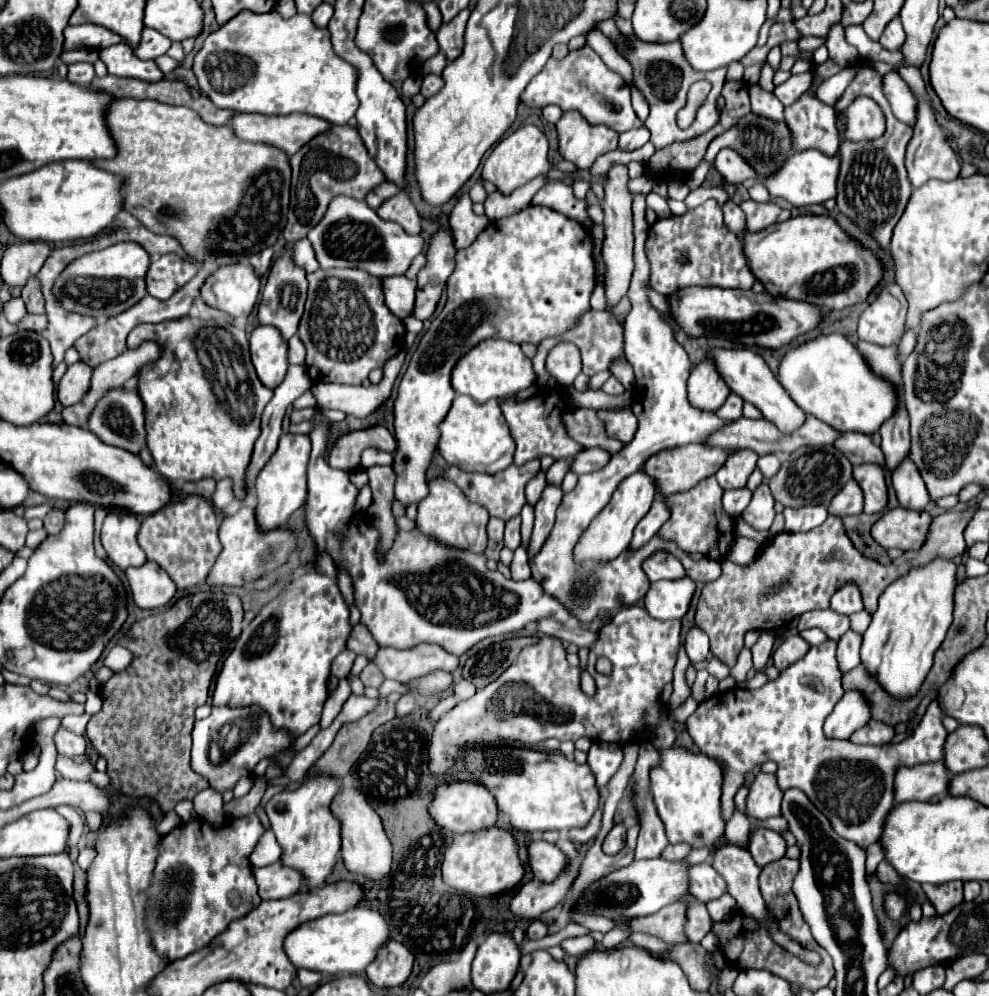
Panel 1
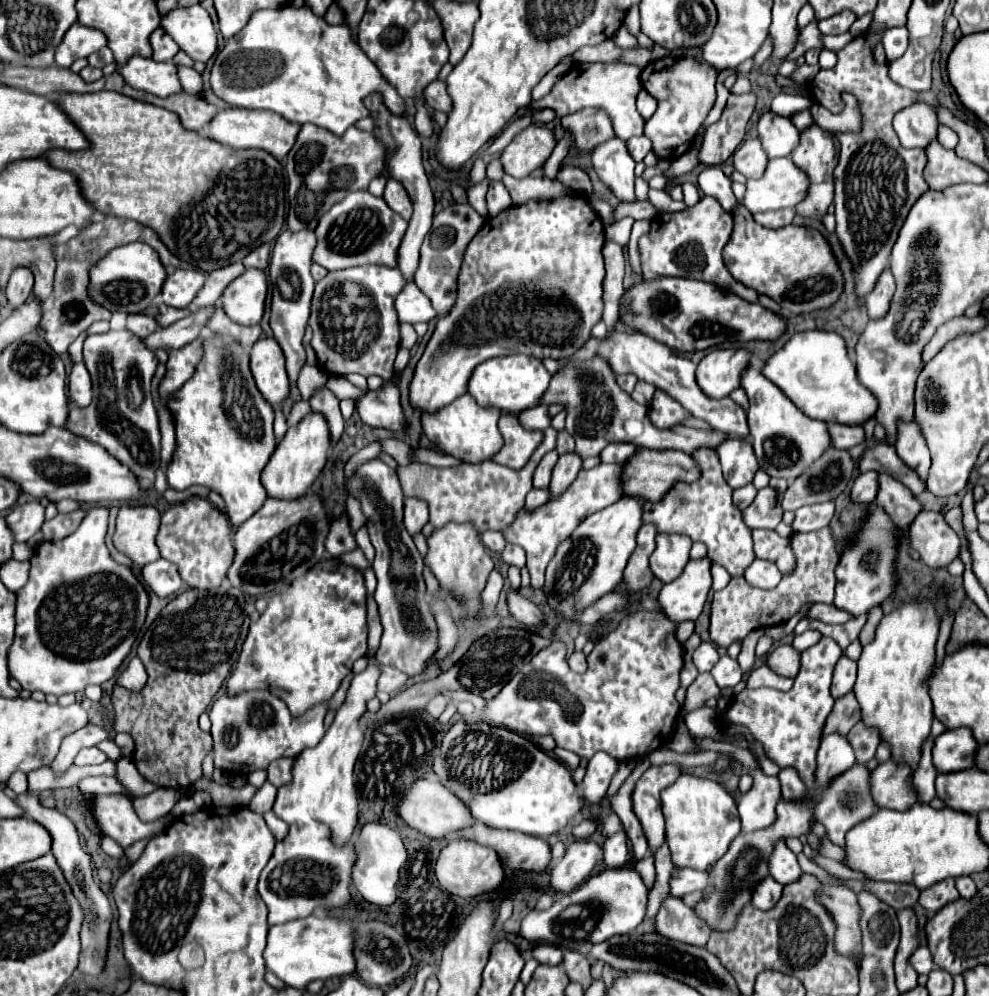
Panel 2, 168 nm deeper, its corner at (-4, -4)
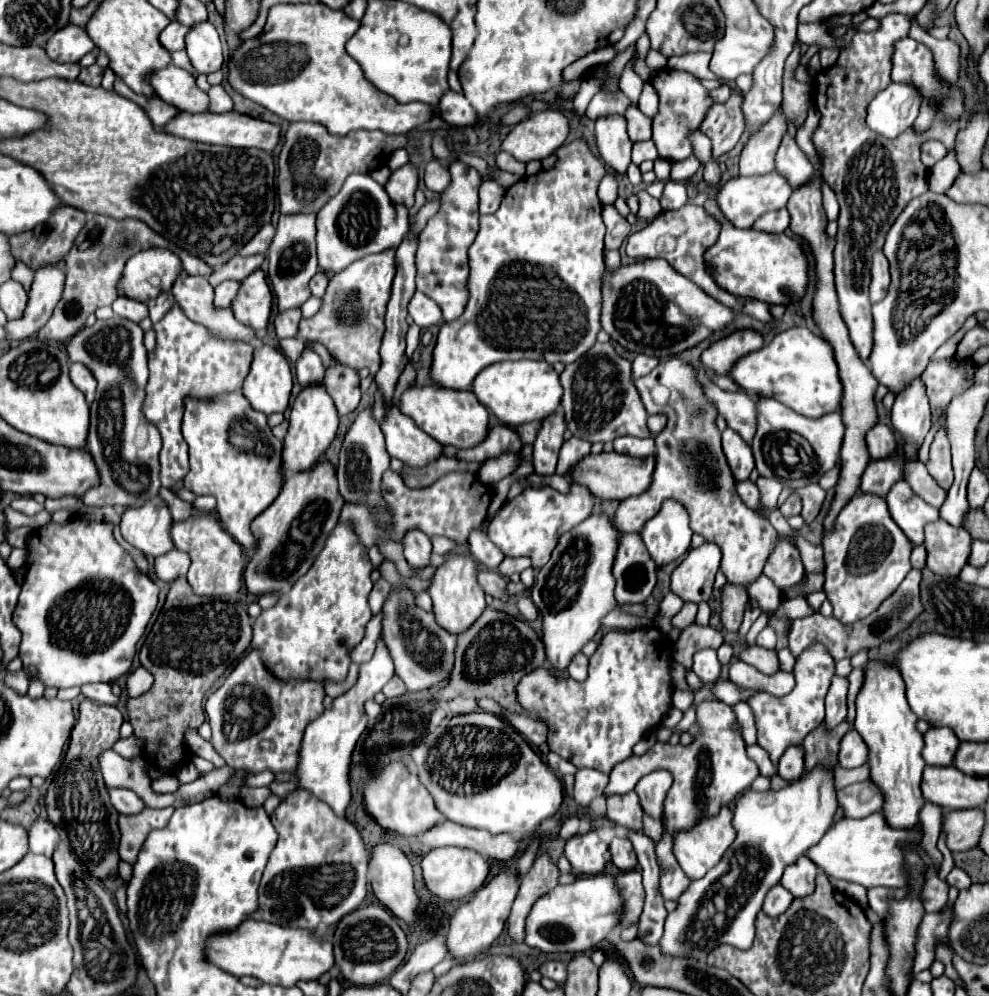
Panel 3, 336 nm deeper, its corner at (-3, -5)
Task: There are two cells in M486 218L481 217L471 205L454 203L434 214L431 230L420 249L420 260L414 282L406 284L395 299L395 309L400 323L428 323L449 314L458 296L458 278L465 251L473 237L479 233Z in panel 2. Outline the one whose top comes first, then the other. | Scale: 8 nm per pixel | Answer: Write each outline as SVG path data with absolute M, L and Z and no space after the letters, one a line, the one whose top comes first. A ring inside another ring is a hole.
M454 203L434 214L431 230L420 249L420 260L414 276L415 286L421 289L437 310L438 316L449 314L458 296L458 278L465 251L473 237L479 233L486 218L481 217L471 205Z
M414 282L406 284L397 295L394 306L400 323L428 323L439 317L431 300L415 286Z

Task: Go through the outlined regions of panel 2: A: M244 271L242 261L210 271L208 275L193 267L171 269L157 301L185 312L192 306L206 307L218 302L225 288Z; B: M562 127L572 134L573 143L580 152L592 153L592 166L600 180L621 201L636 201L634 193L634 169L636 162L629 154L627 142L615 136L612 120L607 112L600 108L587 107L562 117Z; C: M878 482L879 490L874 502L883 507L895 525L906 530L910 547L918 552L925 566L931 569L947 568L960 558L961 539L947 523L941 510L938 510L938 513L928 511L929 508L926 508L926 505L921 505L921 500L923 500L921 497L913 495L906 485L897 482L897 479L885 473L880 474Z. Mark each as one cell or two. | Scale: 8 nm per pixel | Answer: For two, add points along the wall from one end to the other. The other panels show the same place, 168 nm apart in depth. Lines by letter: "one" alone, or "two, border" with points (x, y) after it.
A: two, border (207, 275), (204, 284), (191, 302), (192, 305)
B: two, border (614, 136), (599, 142), (591, 152)
C: two, border (925, 508), (913, 519), (907, 529)

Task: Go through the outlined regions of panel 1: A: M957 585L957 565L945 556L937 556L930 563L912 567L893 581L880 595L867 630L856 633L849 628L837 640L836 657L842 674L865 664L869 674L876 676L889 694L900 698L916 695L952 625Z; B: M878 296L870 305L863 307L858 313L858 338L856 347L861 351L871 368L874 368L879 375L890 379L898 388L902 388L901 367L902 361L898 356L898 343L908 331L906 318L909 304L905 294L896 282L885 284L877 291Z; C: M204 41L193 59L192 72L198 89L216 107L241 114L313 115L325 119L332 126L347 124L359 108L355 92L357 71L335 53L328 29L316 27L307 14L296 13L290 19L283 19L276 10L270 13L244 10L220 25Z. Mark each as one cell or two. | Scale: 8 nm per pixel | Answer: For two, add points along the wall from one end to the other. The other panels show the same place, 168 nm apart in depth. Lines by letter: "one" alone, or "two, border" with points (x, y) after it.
A: two, border (862, 633), (859, 649), (861, 663)
B: two, border (859, 340), (880, 346), (897, 346)
C: one

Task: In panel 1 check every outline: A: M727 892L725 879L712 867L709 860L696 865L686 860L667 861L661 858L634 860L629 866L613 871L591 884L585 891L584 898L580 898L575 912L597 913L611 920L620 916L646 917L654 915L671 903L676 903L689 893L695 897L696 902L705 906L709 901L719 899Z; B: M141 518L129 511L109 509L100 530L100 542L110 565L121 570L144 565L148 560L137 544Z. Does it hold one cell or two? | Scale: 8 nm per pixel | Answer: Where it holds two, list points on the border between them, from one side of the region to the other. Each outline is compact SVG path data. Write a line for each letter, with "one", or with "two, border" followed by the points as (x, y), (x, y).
A: two, border (692, 865), (688, 869), (688, 889), (690, 892)
B: one

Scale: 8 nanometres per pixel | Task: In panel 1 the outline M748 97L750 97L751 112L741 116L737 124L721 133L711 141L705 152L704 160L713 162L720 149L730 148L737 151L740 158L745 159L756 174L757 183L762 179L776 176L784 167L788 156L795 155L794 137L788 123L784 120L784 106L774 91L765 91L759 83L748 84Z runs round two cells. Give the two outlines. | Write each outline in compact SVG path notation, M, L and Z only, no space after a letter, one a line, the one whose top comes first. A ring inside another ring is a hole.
M759 83L748 84L751 112L771 120L784 120L784 106L774 91L765 91Z
M750 112L742 115L737 124L733 124L727 131L711 141L705 152L704 160L713 162L720 149L734 149L740 158L745 159L745 162L752 167L754 174L756 174L755 179L757 183L760 183L762 179L776 176L784 167L788 156L795 155L798 152L794 146L793 135L785 120L771 120L768 117Z

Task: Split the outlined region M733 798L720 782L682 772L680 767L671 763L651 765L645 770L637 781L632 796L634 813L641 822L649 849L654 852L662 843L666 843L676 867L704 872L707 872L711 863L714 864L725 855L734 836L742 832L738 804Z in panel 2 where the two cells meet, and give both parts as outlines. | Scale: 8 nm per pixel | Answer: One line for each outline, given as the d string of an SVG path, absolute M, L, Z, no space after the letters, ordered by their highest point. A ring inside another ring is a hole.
M675 764L651 765L636 783L632 796L634 813L641 822L652 852L666 843L661 793L672 787L680 775L682 770Z
M688 772L661 793L666 822L665 842L676 867L707 872L709 865L721 859L734 836L742 832L738 804L718 781Z

